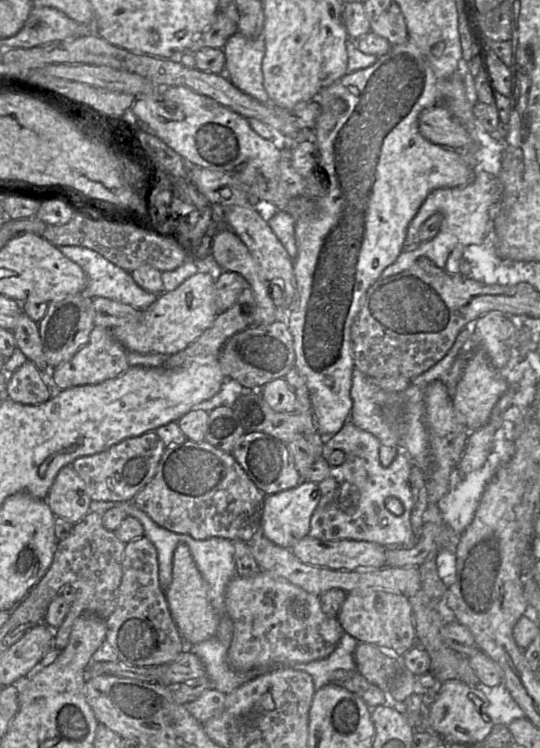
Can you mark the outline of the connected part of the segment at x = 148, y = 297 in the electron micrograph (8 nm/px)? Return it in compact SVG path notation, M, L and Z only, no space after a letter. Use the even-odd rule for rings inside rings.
M58 246L57 248L65 257L78 264L85 272L87 286L82 292L85 297L90 299L95 297L108 298L141 310L147 309L157 300L157 294L150 293L139 287L129 272L114 265L94 250L80 246Z

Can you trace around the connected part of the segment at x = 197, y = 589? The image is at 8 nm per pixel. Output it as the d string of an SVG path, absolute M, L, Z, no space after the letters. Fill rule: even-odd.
M185 544L176 547L172 558L172 581L164 591L170 615L186 646L203 642L216 634L219 616L211 607L205 582Z

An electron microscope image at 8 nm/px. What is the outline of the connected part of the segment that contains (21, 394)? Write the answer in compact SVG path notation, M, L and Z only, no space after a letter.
M27 360L14 371L7 383L7 398L24 405L44 403L59 392L55 384L45 384L32 361Z

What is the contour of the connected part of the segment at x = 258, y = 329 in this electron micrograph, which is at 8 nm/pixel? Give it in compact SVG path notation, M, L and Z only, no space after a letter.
M278 320L271 324L250 325L235 333L223 344L218 360L225 378L233 379L245 388L262 388L274 379L284 378L295 364L294 340L287 321Z

